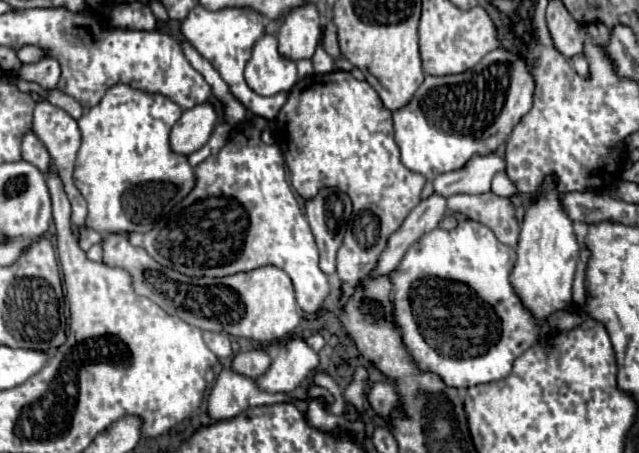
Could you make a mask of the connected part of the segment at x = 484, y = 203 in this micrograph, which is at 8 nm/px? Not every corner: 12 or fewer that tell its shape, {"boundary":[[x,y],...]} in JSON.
{"boundary":[[453,194],[449,208],[515,246],[519,222],[509,198]]}

